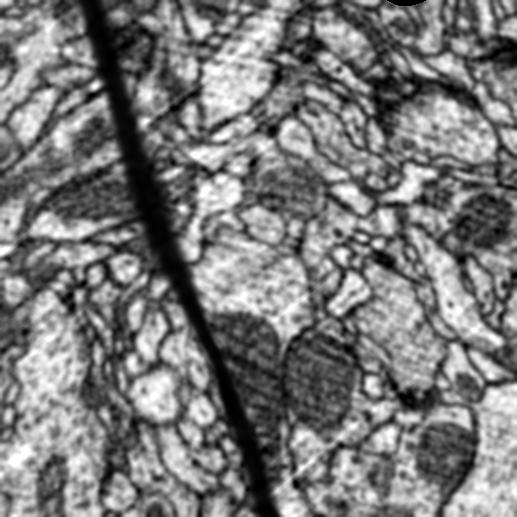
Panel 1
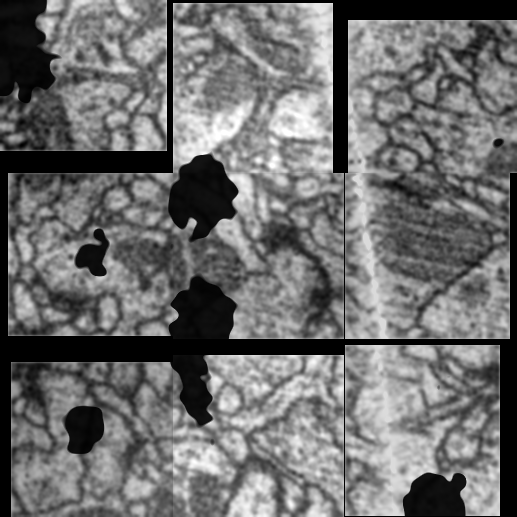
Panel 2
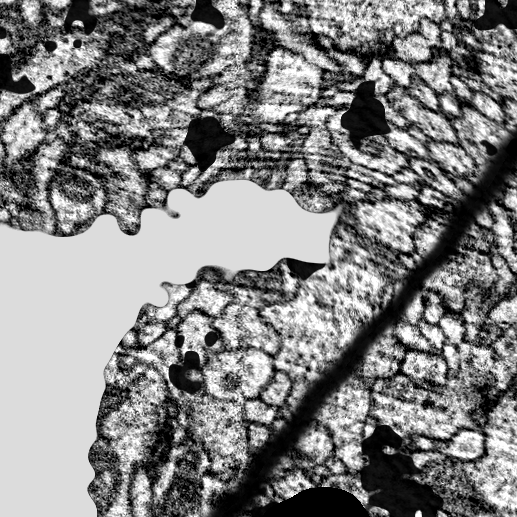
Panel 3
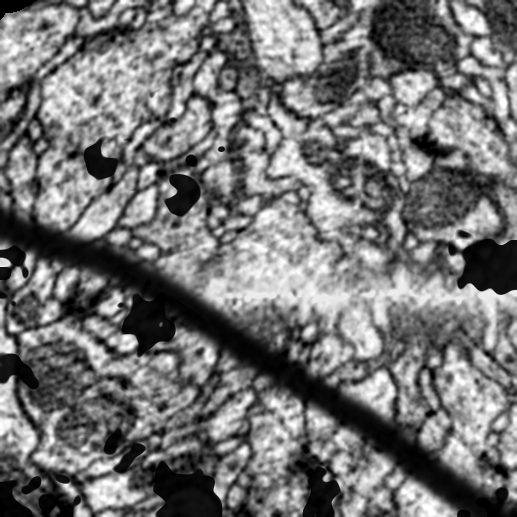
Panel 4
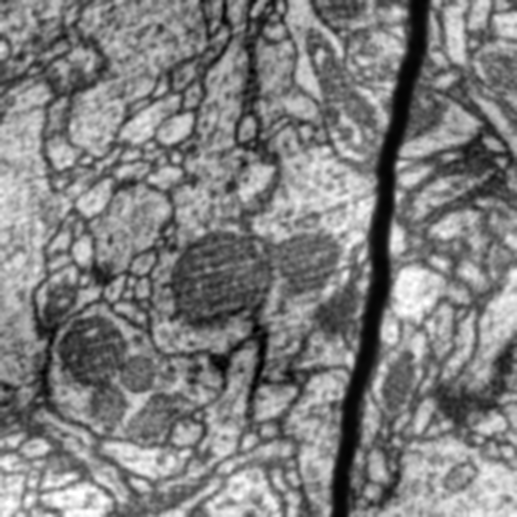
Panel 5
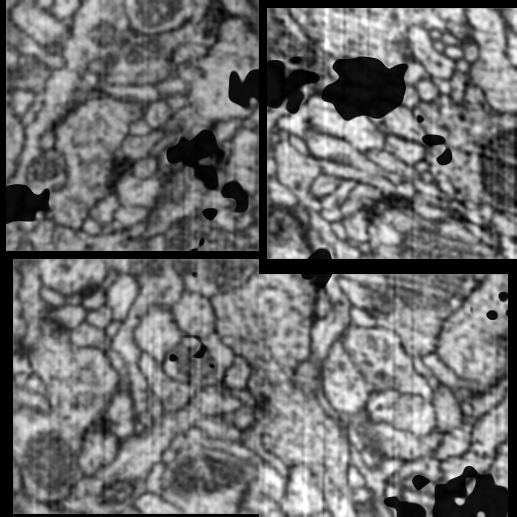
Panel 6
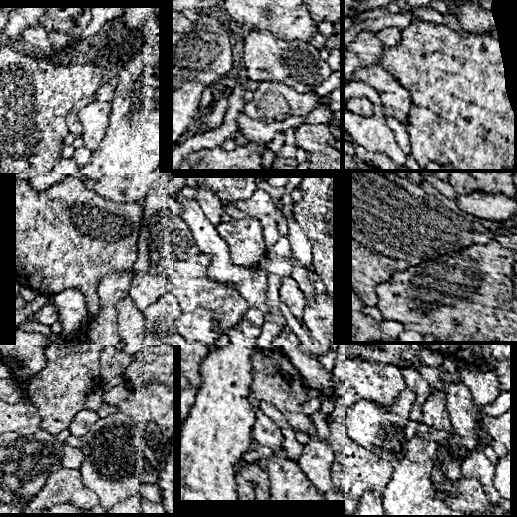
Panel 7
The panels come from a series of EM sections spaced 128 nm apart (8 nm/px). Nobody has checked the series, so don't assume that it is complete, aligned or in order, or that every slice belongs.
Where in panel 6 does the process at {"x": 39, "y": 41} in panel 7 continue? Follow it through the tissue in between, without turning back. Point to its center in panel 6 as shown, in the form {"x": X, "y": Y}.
{"x": 37, "y": 23}

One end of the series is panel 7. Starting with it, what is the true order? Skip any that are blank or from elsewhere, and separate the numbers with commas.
7, 2, 6, 3, 1, 4, 5

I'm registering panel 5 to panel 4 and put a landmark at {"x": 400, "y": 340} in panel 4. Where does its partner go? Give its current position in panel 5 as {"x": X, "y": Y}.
{"x": 440, "y": 236}

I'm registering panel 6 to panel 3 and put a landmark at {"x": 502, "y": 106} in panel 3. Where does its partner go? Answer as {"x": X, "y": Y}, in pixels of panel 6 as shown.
{"x": 469, "y": 98}

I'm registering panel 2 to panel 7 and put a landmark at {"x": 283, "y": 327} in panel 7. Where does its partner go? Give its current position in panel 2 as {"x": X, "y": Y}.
{"x": 336, "y": 376}

